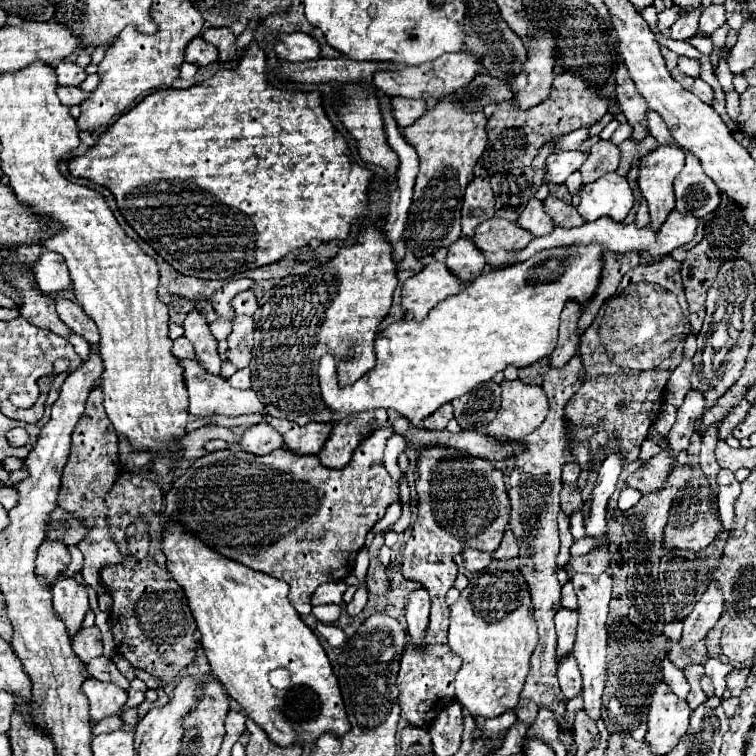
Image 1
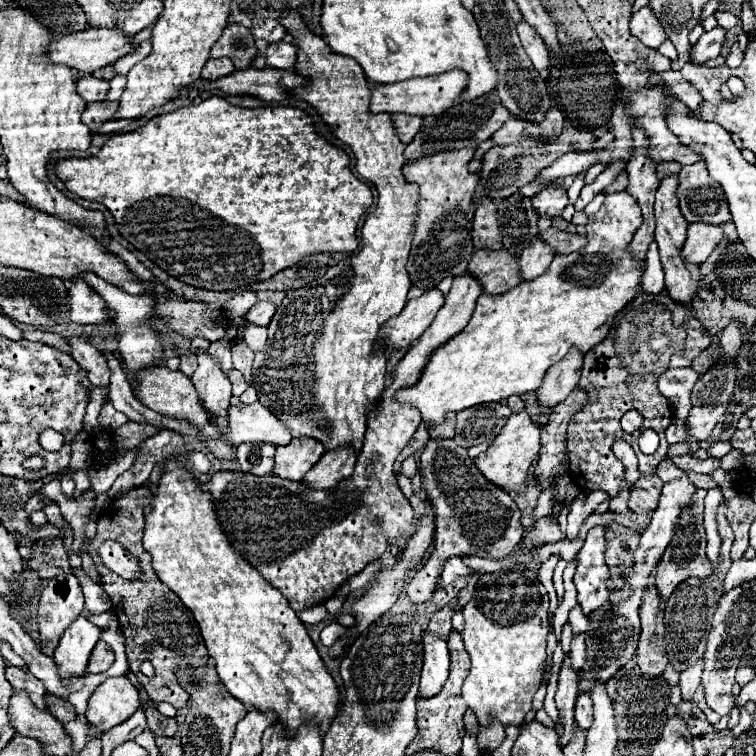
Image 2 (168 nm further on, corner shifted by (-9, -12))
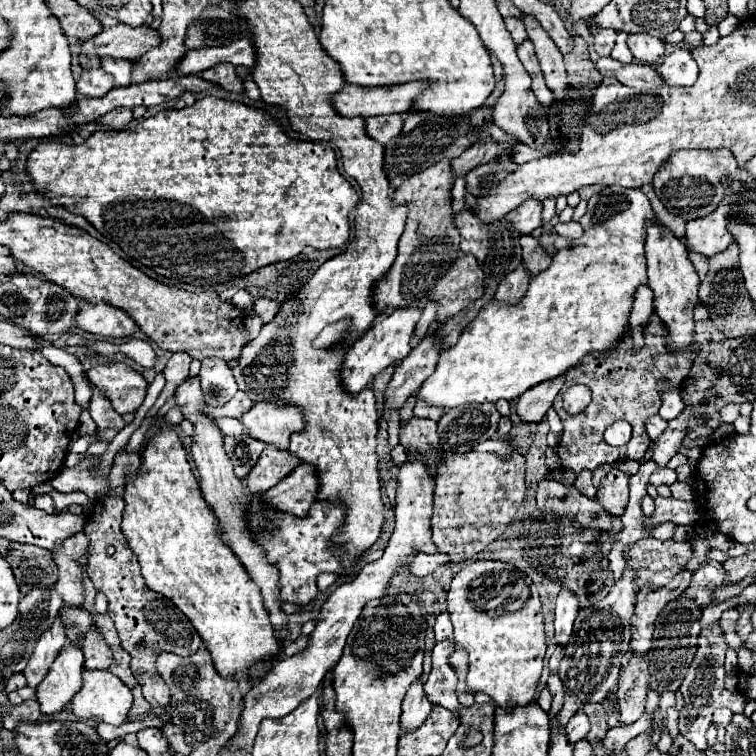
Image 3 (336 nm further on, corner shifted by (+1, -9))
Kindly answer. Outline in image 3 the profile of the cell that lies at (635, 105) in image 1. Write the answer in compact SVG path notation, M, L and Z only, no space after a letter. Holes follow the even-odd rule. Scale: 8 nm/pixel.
M588 17L586 19L586 25L592 33L592 41L594 41L594 49L596 53L602 57L602 55L610 55L612 47L614 47L614 41L616 41L616 31L614 29L602 29L596 25L596 19L594 17Z

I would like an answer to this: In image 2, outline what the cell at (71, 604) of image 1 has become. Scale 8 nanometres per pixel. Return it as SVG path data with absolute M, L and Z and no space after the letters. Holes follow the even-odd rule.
M78 616L74 624L64 632L54 652L54 662L58 666L64 686L68 686L72 678L86 676L88 658L98 640L100 640L100 628L88 622L86 616Z

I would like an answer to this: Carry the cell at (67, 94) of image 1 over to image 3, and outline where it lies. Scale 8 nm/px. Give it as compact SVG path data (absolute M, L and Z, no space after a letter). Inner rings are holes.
M112 109L110 113L102 115L98 123L110 127L110 129L122 129L132 121L132 111L130 109Z

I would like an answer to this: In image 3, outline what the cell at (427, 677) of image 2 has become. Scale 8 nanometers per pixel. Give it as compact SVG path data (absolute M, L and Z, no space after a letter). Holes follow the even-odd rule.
M416 679L408 687L408 693L402 703L402 717L400 717L402 729L406 731L406 729L416 729L418 725L422 725L422 721L426 719L430 709L432 709L432 703L428 701L428 697L424 693L424 681Z

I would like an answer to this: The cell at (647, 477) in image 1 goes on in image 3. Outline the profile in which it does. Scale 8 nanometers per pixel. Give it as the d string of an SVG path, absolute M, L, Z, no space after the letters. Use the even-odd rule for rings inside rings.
M612 469L604 479L604 487L600 485L596 495L602 507L616 517L622 515L628 505L628 479L630 479L628 473Z

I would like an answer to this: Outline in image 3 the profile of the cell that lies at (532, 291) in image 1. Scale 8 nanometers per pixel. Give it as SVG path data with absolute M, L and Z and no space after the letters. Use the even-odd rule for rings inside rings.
M614 185L592 195L588 211L580 219L584 235L572 247L560 249L550 267L530 279L528 293L518 303L488 301L478 317L462 331L458 343L440 355L436 371L418 389L416 399L446 409L466 403L496 403L498 399L512 401L540 381L566 373L572 365L578 365L586 353L604 351L616 345L628 325L636 287L648 283L644 257L644 223L648 219L656 221L650 201L640 189Z

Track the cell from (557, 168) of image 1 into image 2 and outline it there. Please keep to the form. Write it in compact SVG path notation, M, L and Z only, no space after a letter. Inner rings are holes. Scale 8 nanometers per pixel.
M552 186L540 190L540 192L532 198L532 206L536 208L536 214L538 214L538 216L548 216L548 218L560 216L566 204L568 204L566 192L560 190L560 188L552 188Z

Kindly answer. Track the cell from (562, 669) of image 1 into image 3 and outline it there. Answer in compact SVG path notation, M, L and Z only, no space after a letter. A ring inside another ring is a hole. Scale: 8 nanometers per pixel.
M576 711L570 717L570 721L568 721L566 729L564 729L564 733L566 733L566 737L568 737L570 743L586 737L588 731L590 731L590 721L588 721L588 715L584 711Z

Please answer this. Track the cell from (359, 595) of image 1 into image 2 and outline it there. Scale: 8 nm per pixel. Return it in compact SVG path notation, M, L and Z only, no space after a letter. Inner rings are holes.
M332 622L332 624L328 624L328 626L320 632L320 642L330 648L330 646L332 646L342 634L346 634L346 632L348 632L348 628L344 628L344 626Z

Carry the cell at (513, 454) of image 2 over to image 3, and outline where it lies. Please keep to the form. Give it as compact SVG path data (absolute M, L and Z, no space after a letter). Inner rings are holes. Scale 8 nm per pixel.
M512 435L496 437L500 443L510 447L510 457L504 459L496 453L476 453L468 451L464 455L452 455L444 461L444 465L438 467L436 475L436 489L434 489L434 515L432 515L432 541L442 553L450 555L452 563L464 561L474 557L478 551L486 549L488 543L492 543L512 521L516 509L520 507L524 499L524 455L514 449Z

